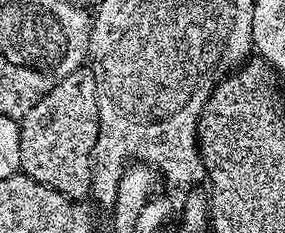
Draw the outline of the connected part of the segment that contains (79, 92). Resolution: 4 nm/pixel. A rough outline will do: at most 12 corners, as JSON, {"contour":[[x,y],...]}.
{"contour":[[90,66],[23,119],[19,171],[73,201],[91,195],[99,136]]}

